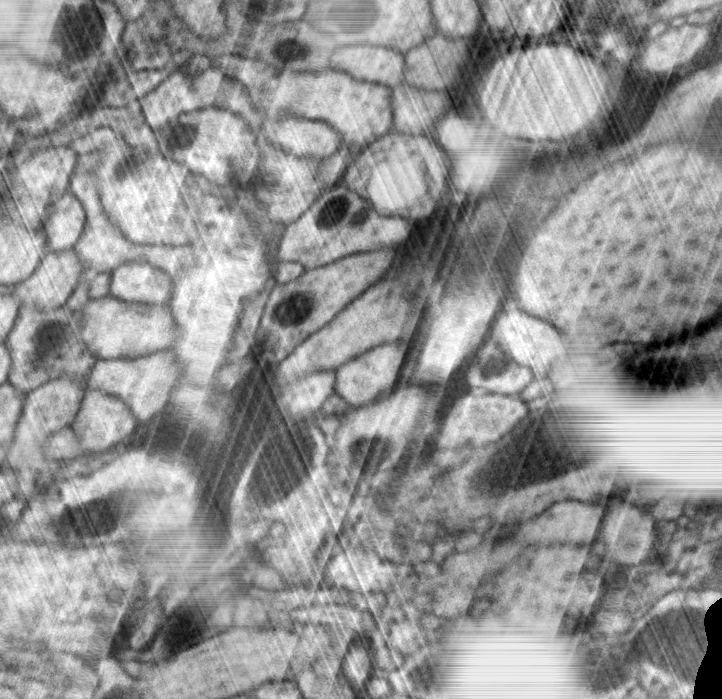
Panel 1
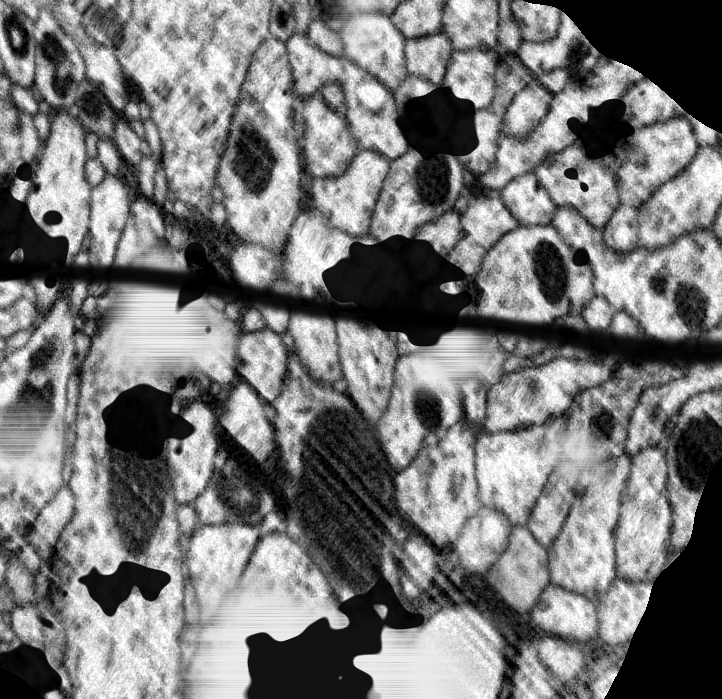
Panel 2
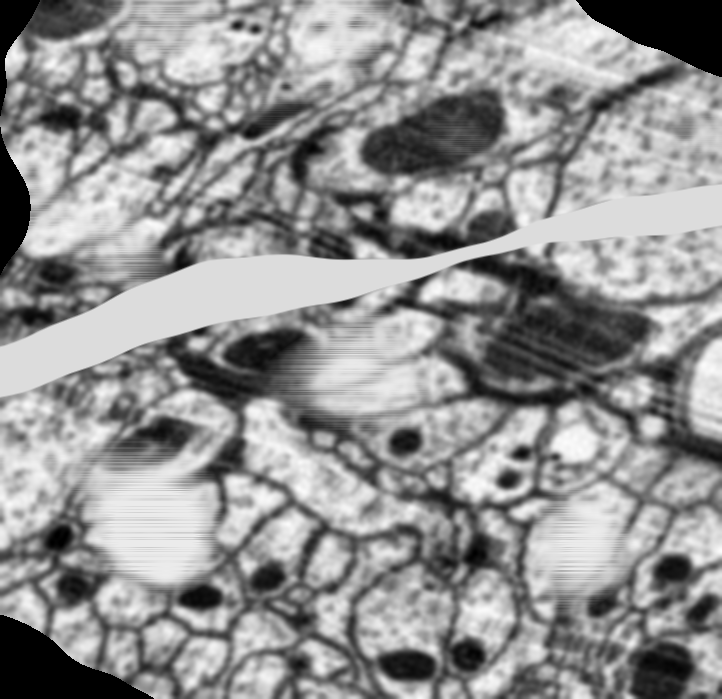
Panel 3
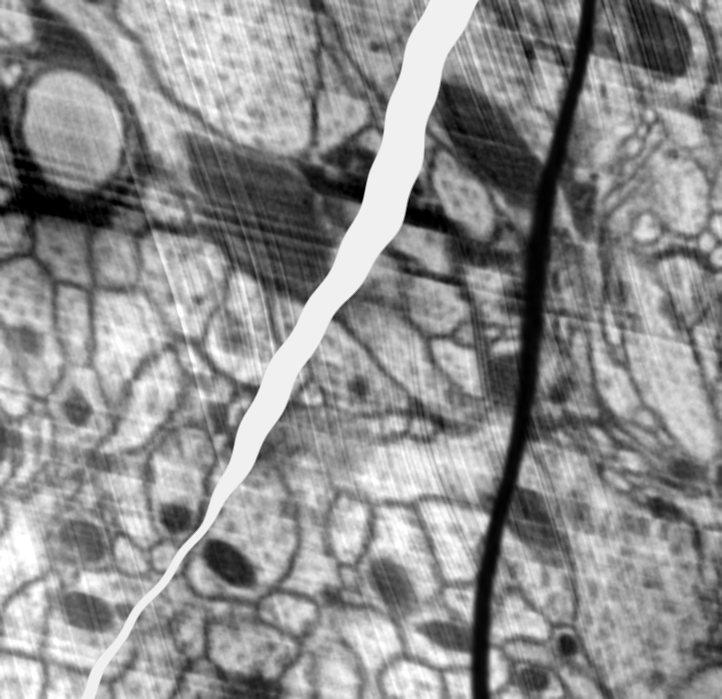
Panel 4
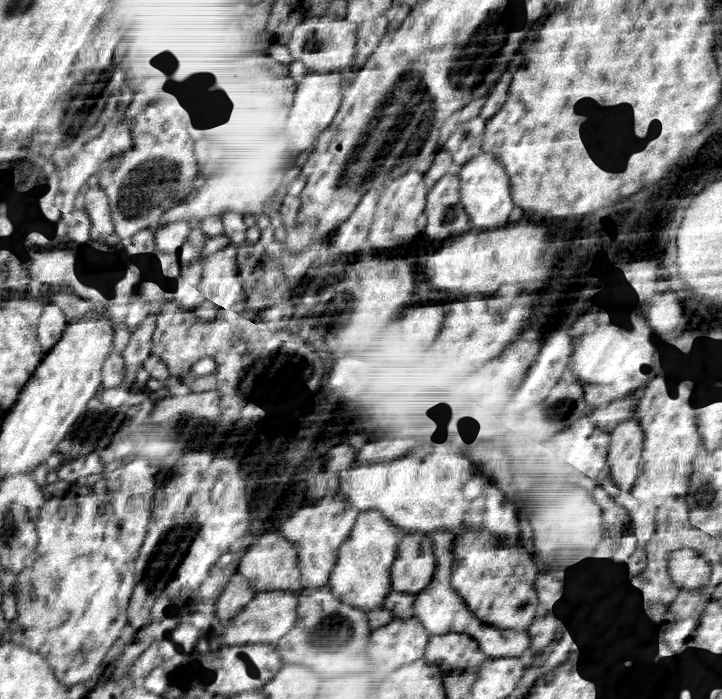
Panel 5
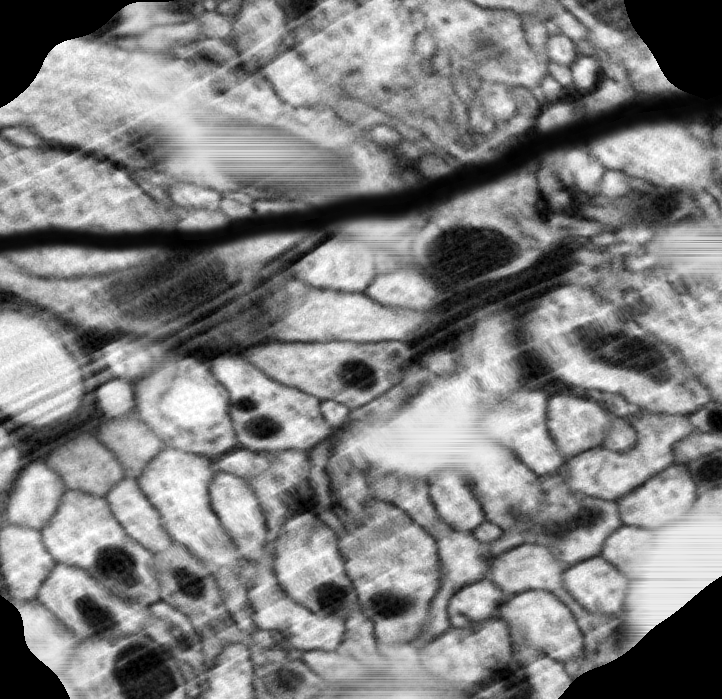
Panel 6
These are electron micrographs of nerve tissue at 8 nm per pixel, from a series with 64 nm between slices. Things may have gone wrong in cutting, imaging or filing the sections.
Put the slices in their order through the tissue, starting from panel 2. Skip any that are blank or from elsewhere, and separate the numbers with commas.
2, 4, 3, 6, 1, 5

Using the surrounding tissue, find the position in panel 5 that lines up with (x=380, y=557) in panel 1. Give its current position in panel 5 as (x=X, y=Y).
(x=237, y=277)

